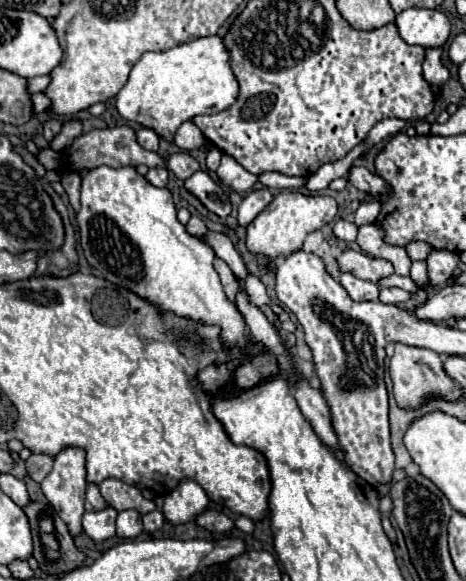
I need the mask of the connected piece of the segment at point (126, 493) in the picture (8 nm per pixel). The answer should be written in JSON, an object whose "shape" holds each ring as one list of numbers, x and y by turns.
{"shape":[[104,480,100,486,100,494,104,496,104,500,114,506,118,512,120,510,128,510,128,508,134,508,138,510,140,514,146,514,146,512,152,512,156,510,156,504,154,500,148,500,142,496,142,492,134,486,128,486,124,484,122,480]]}

